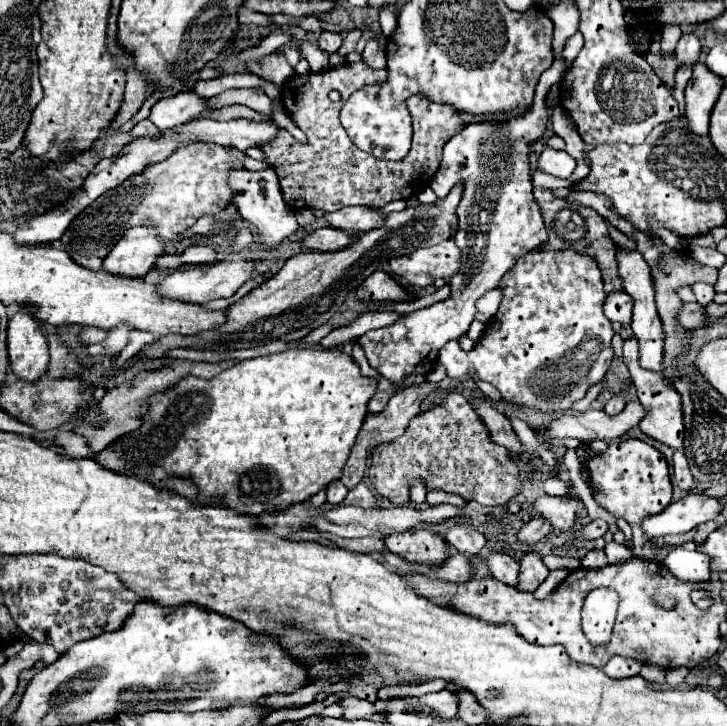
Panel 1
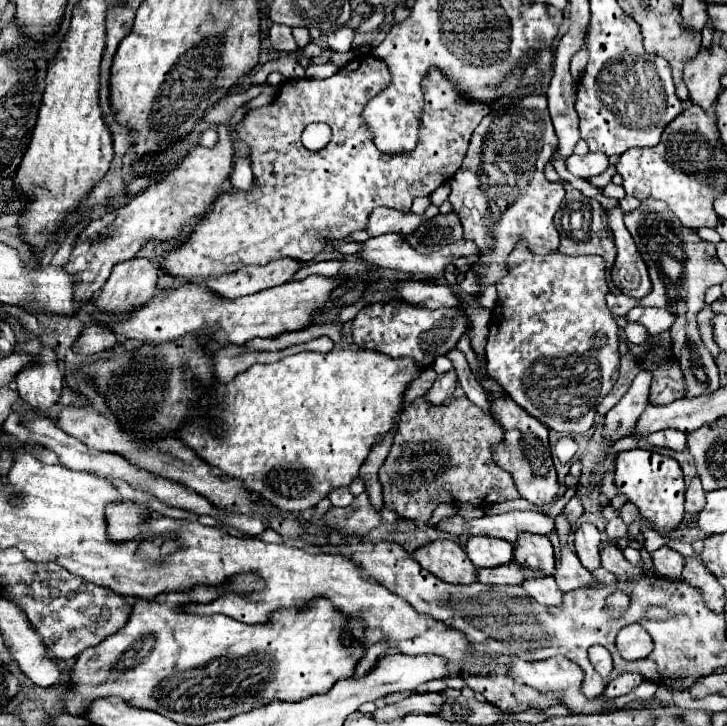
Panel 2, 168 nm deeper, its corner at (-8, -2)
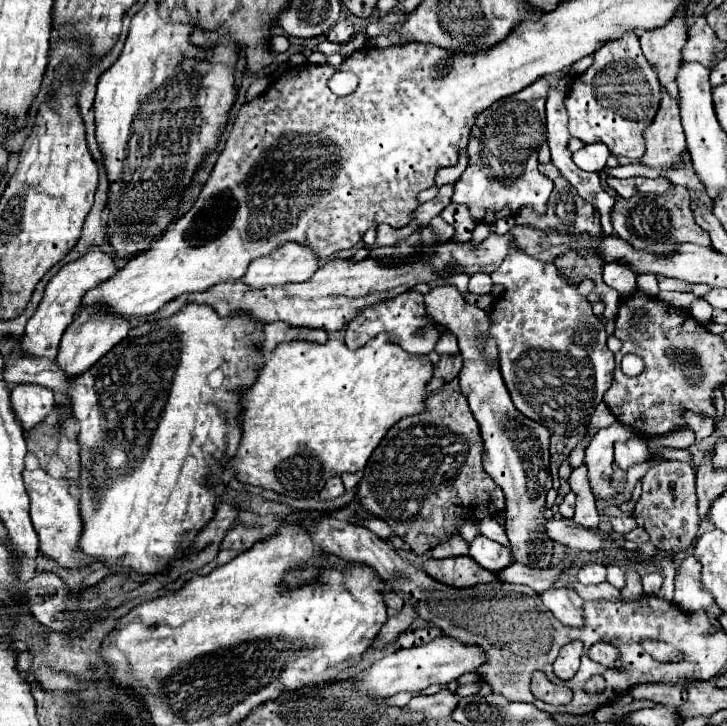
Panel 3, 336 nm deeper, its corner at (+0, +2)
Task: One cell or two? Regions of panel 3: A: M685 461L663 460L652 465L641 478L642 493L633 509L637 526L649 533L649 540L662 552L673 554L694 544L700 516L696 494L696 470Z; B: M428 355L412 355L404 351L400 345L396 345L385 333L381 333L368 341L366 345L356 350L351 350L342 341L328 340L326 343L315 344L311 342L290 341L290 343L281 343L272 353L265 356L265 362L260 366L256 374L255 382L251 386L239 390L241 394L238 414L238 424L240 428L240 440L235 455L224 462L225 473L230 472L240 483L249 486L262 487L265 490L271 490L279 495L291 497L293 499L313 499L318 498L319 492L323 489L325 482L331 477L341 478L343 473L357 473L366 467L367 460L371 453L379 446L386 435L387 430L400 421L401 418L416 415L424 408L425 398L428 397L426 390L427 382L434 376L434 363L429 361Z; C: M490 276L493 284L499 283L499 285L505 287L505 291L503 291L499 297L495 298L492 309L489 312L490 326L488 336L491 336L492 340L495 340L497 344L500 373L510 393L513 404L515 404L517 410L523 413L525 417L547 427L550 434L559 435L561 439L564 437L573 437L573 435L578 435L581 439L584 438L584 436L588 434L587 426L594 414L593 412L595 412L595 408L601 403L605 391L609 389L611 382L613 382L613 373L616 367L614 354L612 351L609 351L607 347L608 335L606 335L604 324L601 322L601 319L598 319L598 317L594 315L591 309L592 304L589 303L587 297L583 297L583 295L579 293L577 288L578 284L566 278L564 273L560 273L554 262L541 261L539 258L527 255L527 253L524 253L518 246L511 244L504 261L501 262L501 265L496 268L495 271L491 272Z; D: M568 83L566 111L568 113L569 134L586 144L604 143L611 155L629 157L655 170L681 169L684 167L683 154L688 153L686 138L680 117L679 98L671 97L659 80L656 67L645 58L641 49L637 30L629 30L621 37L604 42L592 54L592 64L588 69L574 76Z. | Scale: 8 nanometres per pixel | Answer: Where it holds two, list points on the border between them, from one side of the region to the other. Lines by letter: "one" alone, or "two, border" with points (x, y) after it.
A: one
B: one
C: one
D: two, border (662, 88), (658, 111), (643, 134), (643, 152), (639, 157), (639, 162)

